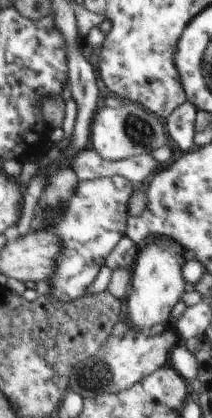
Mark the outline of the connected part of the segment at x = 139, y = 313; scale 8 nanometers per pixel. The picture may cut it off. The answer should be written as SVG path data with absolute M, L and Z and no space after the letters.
M162 236L162 241L150 239L148 243L137 252L137 259L131 271L132 289L129 289L126 303L126 313L130 318L130 325L134 331L147 332L156 323L164 324L168 321L174 305L185 292L186 279L182 277L182 265L186 257L182 255L186 249L176 243L174 239Z

